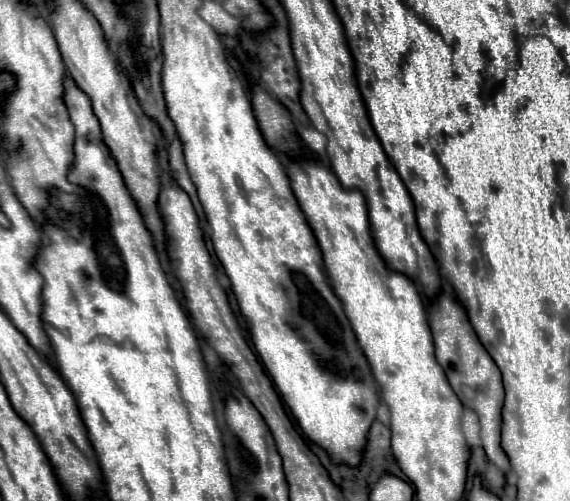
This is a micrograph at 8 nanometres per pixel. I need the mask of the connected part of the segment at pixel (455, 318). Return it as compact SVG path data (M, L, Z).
M441 294L433 306L429 306L429 324L435 342L437 362L447 374L447 380L465 408L473 410L479 416L481 426L481 446L487 458L501 470L507 478L509 474L509 460L501 450L501 408L503 408L503 386L501 386L501 372L493 358L487 354L483 344L479 342L463 306L449 294Z

